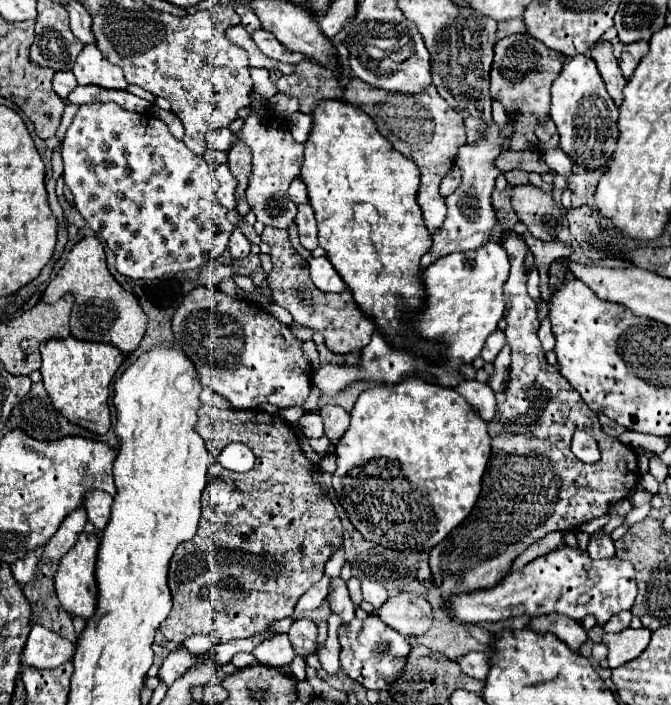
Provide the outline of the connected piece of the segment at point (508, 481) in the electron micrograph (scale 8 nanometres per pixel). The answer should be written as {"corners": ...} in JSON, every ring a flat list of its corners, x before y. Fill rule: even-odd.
{"corners":[[504,231,500,237,500,245,506,249,510,257,510,275,508,281,504,283,504,293,508,299,506,317,504,317,508,323,506,343,512,349,510,381,504,391,506,401,496,407,496,415,488,423,488,433,492,437,492,457,488,461,488,469,482,479,482,493,476,501,476,507,472,509,474,515,480,515,482,519,470,519,468,515,468,519,456,527,456,533,452,531,442,543,432,547,430,551,432,579,444,599,448,599,452,593,464,593,464,591,486,589,496,585,508,573,512,561,526,547,530,547,550,531,566,531,584,521,606,515,610,505,626,499,630,487,636,485,638,481,636,453,628,445,606,435,598,423,596,413,580,399,580,395,576,395,576,391,572,391,572,385,560,375,558,367,546,363,542,345,536,335,540,327,536,315,536,303,526,291,528,273,524,267,524,259,528,255,528,245,514,231],[578,429,584,429,588,435,596,439,602,453,600,461,586,465,574,457,574,453,570,451,570,443,574,431]]}

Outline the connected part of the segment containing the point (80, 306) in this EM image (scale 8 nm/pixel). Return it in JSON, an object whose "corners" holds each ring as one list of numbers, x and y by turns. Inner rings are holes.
{"corners":[[84,237,82,241,78,241,72,247,72,251,66,257,64,267,48,283,42,301,56,303,66,293,72,293,76,297,76,303,74,303,72,315,70,315,72,337,84,339,84,341,112,343,112,345,120,347,122,353,132,353,140,345,140,341,148,329,148,315,140,307,138,299,132,293,128,293,110,275,108,265,106,265,104,247,96,237]]}

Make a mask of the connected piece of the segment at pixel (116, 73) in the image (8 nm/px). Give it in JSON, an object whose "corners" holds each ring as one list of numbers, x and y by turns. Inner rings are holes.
{"corners":[[88,43,74,63,78,85,100,85,106,89,126,89,128,83,120,67,108,63,94,43]]}

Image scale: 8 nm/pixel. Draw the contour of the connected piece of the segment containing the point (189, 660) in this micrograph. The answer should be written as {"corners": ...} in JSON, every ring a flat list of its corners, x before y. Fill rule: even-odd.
{"corners":[[186,649,172,651,172,653,166,657,164,665,160,667,160,681,162,681,166,687,170,687,180,675,186,673,186,669,190,669,190,667,196,665,198,661,204,661,204,659,210,657,210,655,212,655,212,651,208,651,208,653,202,655,202,657,190,655]]}

